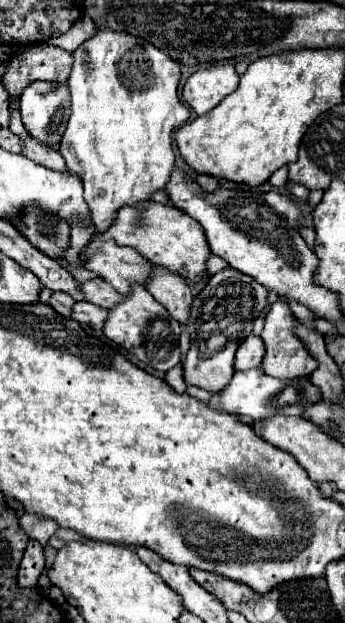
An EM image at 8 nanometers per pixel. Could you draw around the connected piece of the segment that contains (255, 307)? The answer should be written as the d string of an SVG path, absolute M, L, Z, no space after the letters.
M223 269L211 275L205 289L195 297L187 329L191 333L191 349L183 361L183 377L187 385L201 387L209 393L219 393L233 377L233 357L239 343L251 335L253 321L261 315L267 303L267 289L253 277L235 269Z

